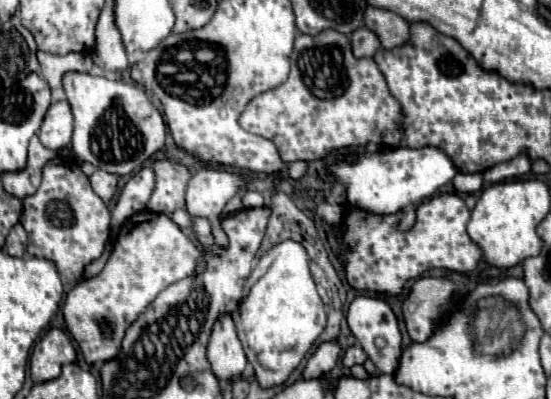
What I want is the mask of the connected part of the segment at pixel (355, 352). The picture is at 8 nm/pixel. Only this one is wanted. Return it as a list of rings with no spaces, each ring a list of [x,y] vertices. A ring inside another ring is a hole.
[[[351,346],[351,348],[347,348],[347,352],[343,354],[343,366],[345,368],[353,368],[355,364],[363,364],[367,360],[367,354],[363,352],[363,348],[361,346]]]

